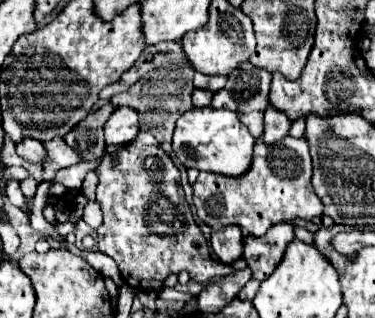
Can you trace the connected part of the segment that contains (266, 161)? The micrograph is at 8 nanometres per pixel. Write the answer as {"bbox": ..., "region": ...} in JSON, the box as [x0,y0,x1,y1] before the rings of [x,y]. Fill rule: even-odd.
{"bbox":[193,134,323,236],"region":[[[287,134],[277,146],[265,146],[261,138],[255,140],[253,166],[241,178],[225,178],[223,174],[199,172],[193,186],[193,204],[199,218],[213,230],[227,224],[239,224],[245,234],[263,236],[269,226],[277,222],[291,222],[293,218],[311,220],[323,212],[317,194],[311,188],[311,156],[307,140]]]}

